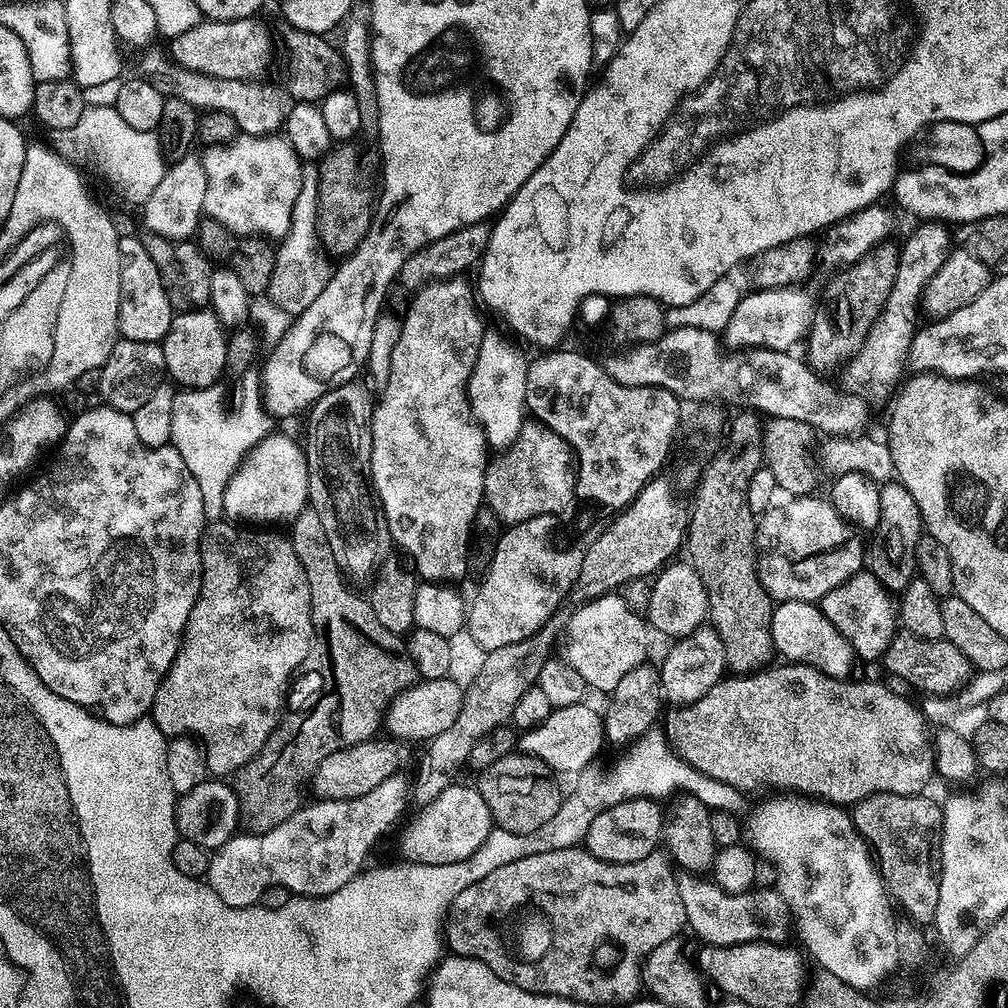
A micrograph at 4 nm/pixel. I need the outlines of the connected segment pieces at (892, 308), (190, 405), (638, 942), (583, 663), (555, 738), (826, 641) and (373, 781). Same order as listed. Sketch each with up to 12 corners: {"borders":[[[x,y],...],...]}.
{"borders":[[[947,223],[899,245],[896,281],[858,357],[868,388],[903,370],[911,316],[954,251]],[[259,383],[174,398],[171,447],[224,516],[240,464],[273,431]],[[580,846],[466,886],[449,953],[582,1006],[685,931],[671,855]],[[620,597],[575,609],[566,658],[610,694],[645,663],[650,625]],[[585,702],[519,733],[519,751],[579,774],[606,742]],[[809,600],[779,601],[771,640],[787,663],[847,679],[856,655]],[[373,738],[330,754],[313,777],[319,799],[370,794],[403,773],[409,745]]]}

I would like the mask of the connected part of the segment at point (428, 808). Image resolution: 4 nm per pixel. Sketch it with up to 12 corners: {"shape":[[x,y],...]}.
{"shape":[[451,784],[404,838],[413,864],[468,860],[493,830],[479,787]]}

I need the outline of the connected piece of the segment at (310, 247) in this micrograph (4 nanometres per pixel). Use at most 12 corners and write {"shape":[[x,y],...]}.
{"shape":[[303,163],[266,293],[291,316],[332,273],[315,241],[319,165]]}

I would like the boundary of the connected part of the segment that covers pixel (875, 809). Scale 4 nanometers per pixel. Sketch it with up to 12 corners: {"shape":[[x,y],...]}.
{"shape":[[928,794],[851,805],[889,897],[938,910],[944,809]]}

